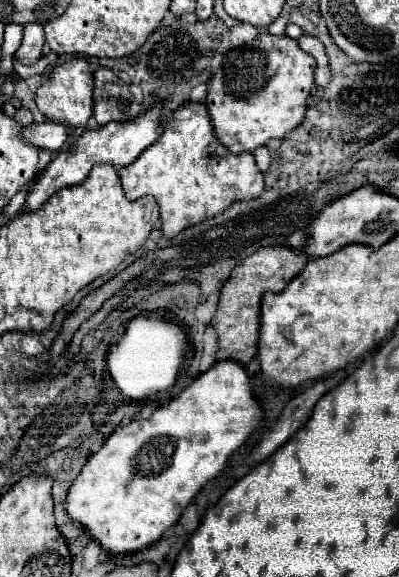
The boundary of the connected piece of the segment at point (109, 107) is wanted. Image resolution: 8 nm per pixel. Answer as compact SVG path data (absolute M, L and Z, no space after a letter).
M95 71L95 107L93 115L99 125L109 121L131 121L139 115L141 105L131 95L129 87L111 71Z

